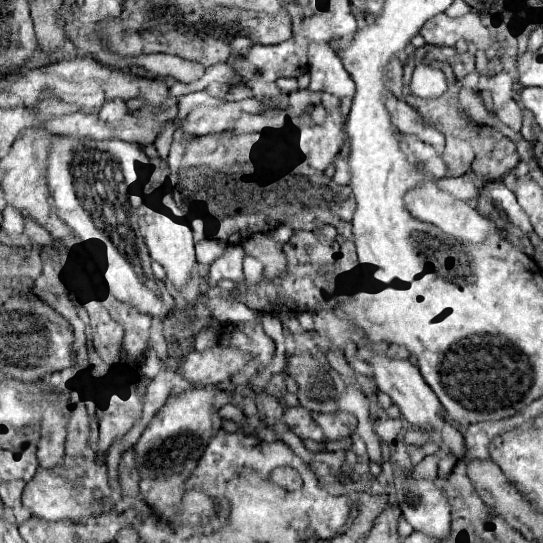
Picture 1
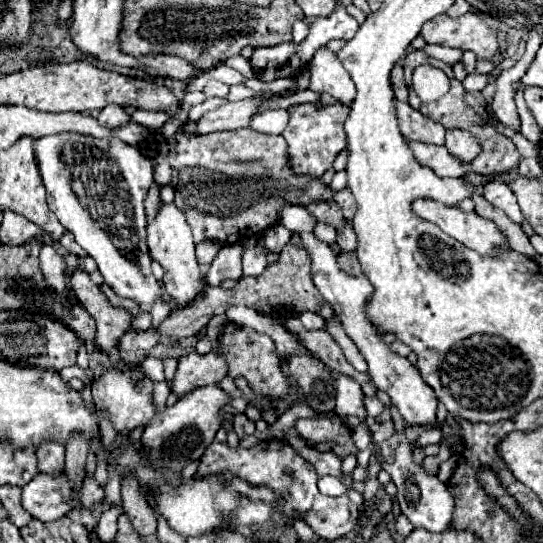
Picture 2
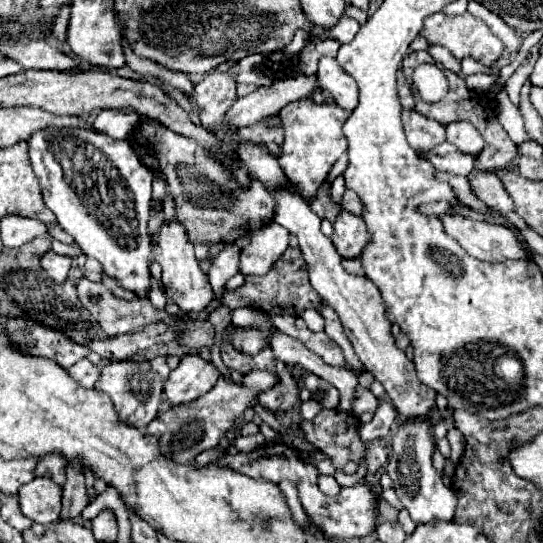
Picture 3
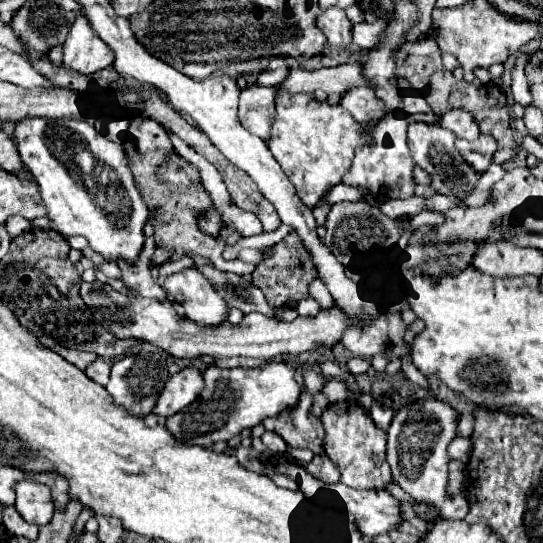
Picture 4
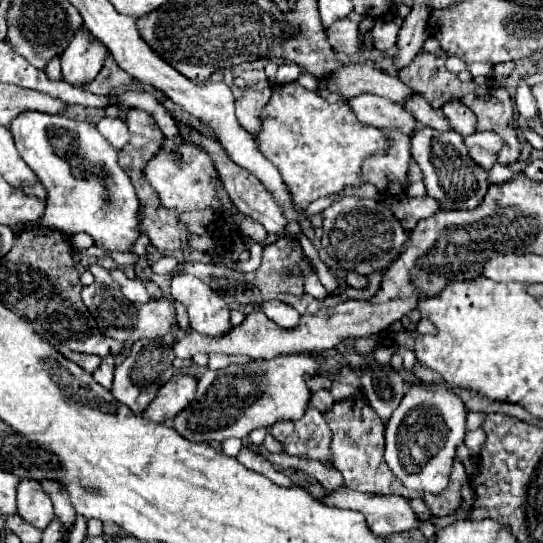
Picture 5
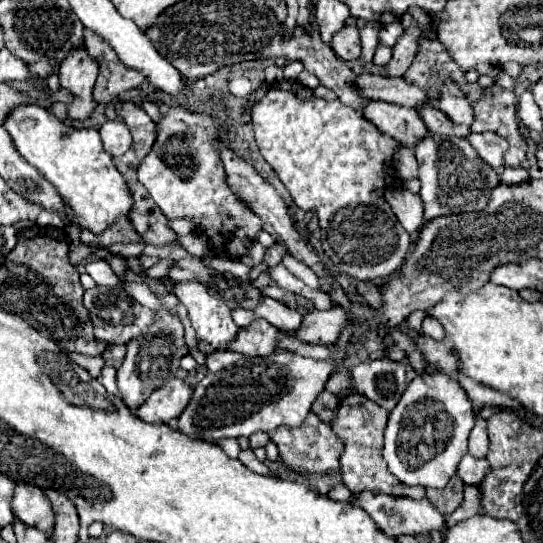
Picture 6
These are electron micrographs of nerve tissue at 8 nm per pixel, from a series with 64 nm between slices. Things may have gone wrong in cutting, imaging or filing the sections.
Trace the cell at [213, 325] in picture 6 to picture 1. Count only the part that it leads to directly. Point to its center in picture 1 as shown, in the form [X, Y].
[166, 232]

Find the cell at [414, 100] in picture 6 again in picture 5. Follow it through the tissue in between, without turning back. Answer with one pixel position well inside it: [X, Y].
[351, 81]

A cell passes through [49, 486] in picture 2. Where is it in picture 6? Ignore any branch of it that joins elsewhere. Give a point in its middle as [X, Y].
[29, 504]

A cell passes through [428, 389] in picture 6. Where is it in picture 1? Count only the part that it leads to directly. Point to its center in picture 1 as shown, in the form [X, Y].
[425, 507]

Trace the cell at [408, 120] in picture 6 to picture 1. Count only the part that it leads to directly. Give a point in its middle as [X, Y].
[328, 73]

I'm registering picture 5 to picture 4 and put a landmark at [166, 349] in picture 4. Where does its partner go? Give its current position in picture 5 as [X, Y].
[166, 349]

